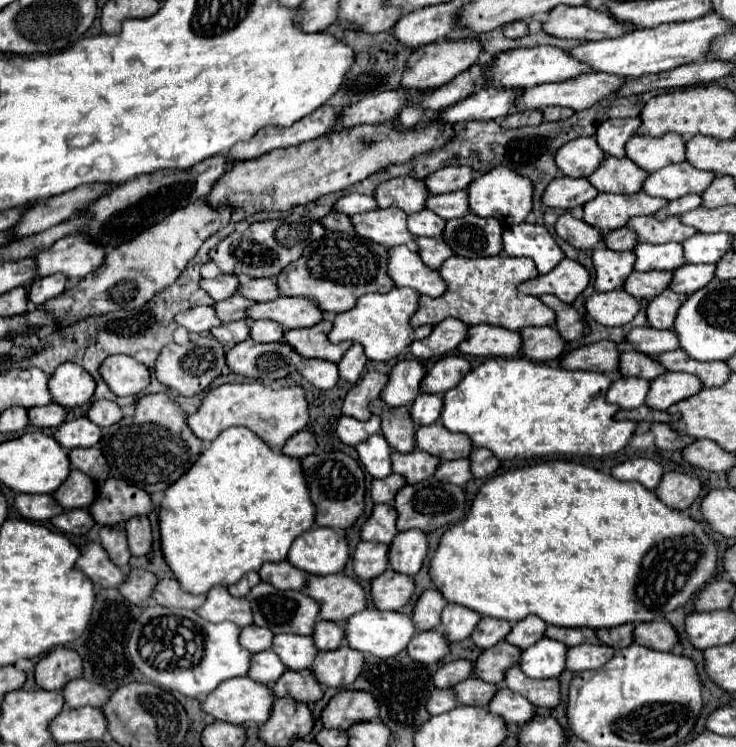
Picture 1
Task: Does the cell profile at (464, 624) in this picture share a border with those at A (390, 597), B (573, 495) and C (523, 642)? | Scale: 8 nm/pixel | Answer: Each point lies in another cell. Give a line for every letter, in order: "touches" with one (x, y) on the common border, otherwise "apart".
A: apart
B: touches (466, 607)
C: apart

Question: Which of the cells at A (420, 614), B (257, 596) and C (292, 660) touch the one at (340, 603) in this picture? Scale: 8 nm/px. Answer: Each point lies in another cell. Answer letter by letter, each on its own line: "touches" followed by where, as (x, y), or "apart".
A: apart
B: touches (315, 601)
C: apart

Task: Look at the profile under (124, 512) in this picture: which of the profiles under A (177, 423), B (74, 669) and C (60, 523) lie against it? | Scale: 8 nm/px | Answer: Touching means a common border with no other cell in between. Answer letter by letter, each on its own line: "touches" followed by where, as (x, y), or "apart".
A: touches (132, 484)
B: apart
C: touches (91, 517)

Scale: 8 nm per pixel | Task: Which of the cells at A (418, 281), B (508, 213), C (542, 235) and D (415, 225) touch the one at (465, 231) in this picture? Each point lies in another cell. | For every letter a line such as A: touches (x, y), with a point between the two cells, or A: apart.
A: apart
B: touches (488, 216)
C: touches (501, 241)
D: touches (443, 228)

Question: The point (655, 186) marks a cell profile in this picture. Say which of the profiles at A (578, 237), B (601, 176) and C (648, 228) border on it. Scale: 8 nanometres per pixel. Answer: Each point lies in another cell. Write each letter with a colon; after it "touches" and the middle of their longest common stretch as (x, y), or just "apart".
A: apart
B: touches (644, 180)
C: apart

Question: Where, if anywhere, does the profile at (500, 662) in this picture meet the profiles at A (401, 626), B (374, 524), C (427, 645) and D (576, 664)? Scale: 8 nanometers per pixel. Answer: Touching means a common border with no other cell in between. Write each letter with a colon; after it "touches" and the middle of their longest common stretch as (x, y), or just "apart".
A: apart
B: apart
C: apart
D: apart

